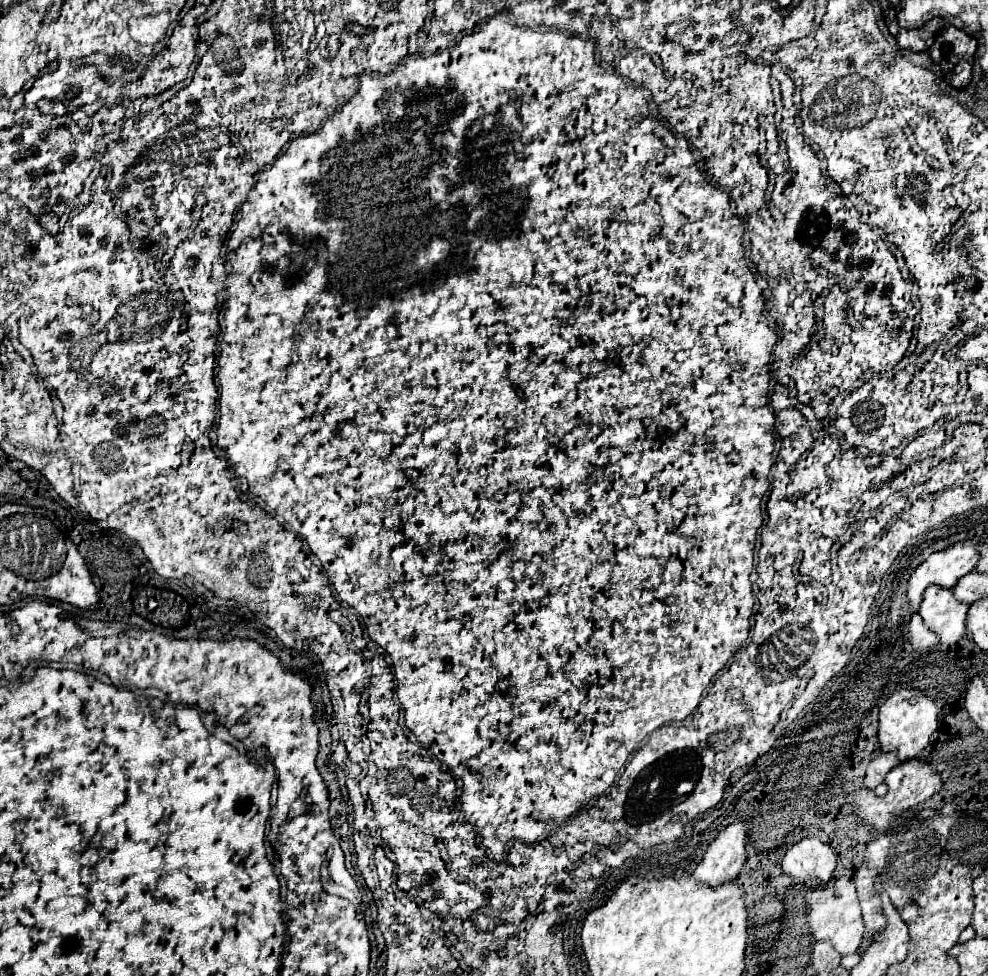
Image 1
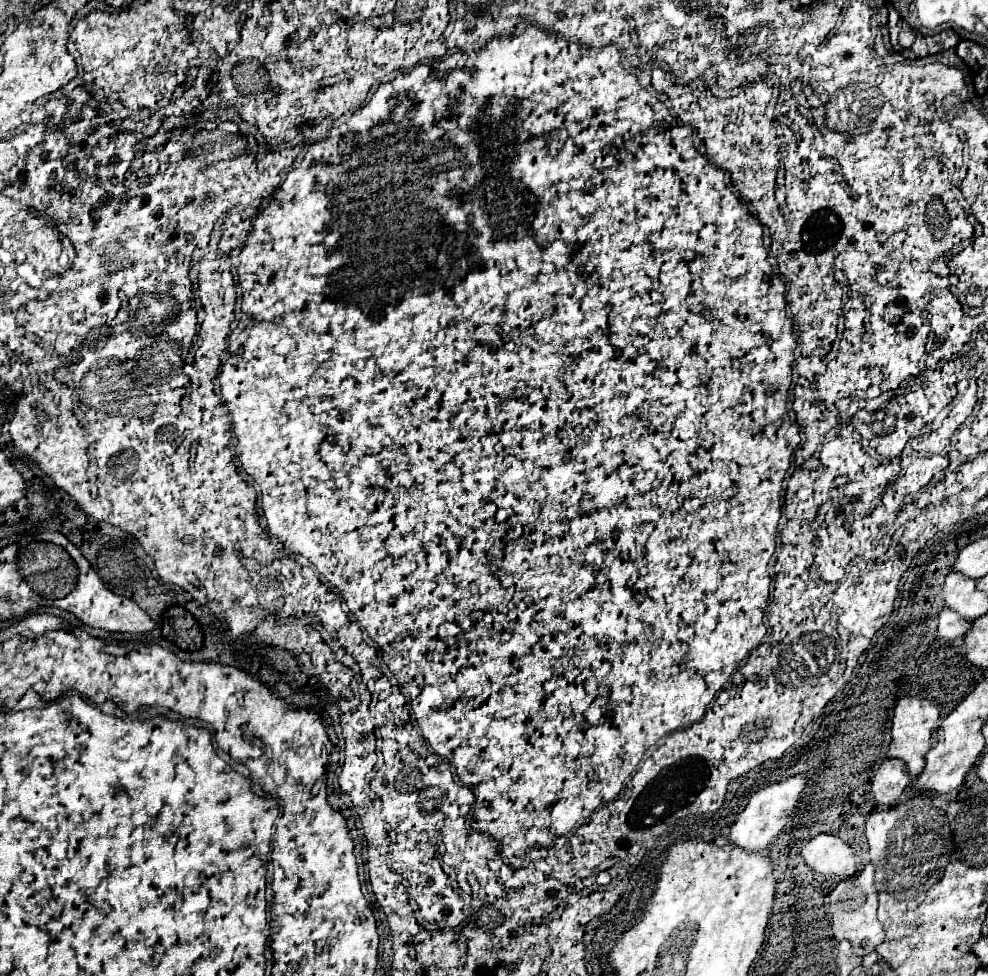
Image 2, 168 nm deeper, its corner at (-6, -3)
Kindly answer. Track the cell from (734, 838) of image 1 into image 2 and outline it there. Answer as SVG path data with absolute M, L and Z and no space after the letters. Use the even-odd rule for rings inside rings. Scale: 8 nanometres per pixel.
M792 776L784 782L776 782L776 784L770 784L762 790L758 790L750 798L744 812L732 824L730 834L728 834L728 842L732 842L734 846L740 846L742 850L748 850L748 852L764 850L770 844L770 840L786 828L786 824L792 818L792 812L798 808L800 798L806 794L808 786L810 786L808 776Z

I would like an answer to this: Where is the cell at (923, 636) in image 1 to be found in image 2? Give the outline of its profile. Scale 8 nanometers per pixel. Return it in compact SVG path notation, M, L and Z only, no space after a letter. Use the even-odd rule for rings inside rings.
M948 608L940 610L940 614L936 616L936 622L938 622L936 636L946 638L946 640L956 640L956 638L964 636L966 630L970 628L970 622L964 622L964 618L960 618L958 614L954 614Z

